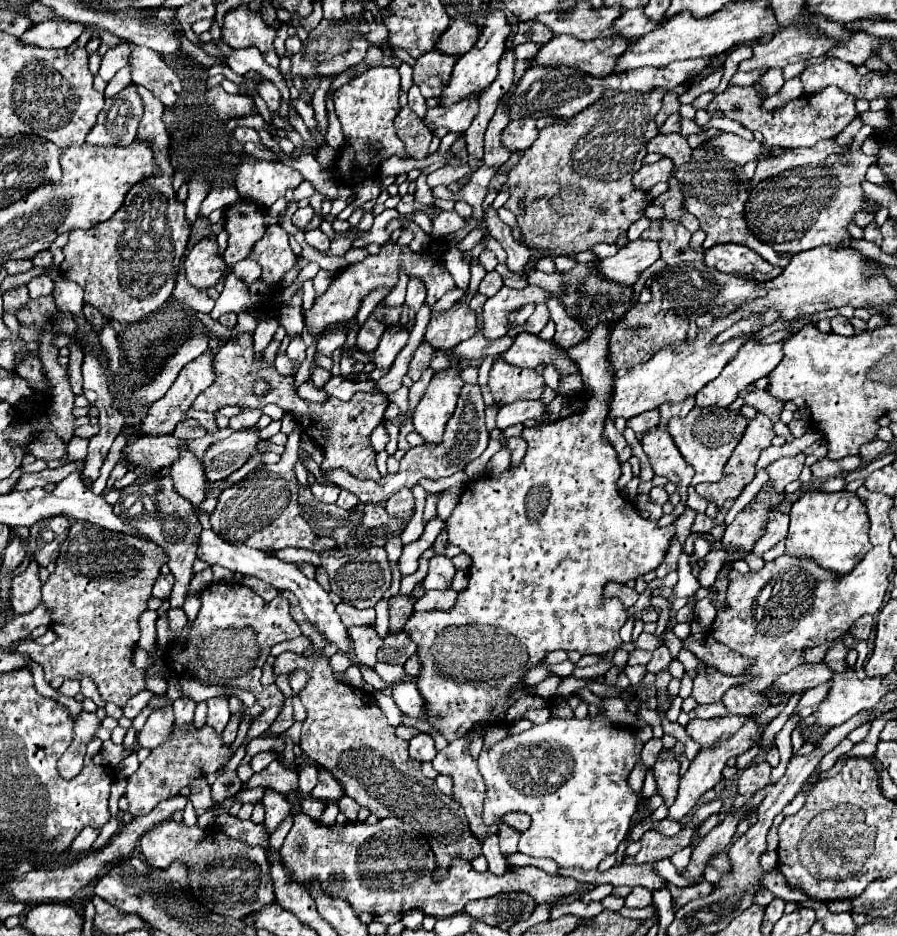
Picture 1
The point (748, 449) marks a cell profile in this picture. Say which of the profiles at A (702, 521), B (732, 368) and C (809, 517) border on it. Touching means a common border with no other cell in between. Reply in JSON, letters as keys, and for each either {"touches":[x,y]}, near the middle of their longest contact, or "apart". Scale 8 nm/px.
{"A":{"touches":[725,500]},"B":"apart","C":"apart"}

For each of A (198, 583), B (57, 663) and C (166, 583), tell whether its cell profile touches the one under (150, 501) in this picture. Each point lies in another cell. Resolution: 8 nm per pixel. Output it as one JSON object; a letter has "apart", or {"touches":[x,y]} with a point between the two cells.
{"A":{"touches":[189,583]},"B":{"touches":[158,546]},"C":{"touches":[173,584]}}

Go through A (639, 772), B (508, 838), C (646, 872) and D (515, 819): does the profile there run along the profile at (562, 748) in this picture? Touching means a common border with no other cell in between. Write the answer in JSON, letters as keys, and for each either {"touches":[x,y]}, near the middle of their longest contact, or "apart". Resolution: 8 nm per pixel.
{"A":{"touches":[627,780]},"B":{"touches":[518,841]},"C":{"touches":[578,869]},"D":{"touches":[520,812]}}

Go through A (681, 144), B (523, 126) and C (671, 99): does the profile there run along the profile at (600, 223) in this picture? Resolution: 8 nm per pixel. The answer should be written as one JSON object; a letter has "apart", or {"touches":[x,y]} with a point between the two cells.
{"A":{"touches":[648,139]},"B":{"touches":[533,142]},"C":{"touches":[659,110]}}

